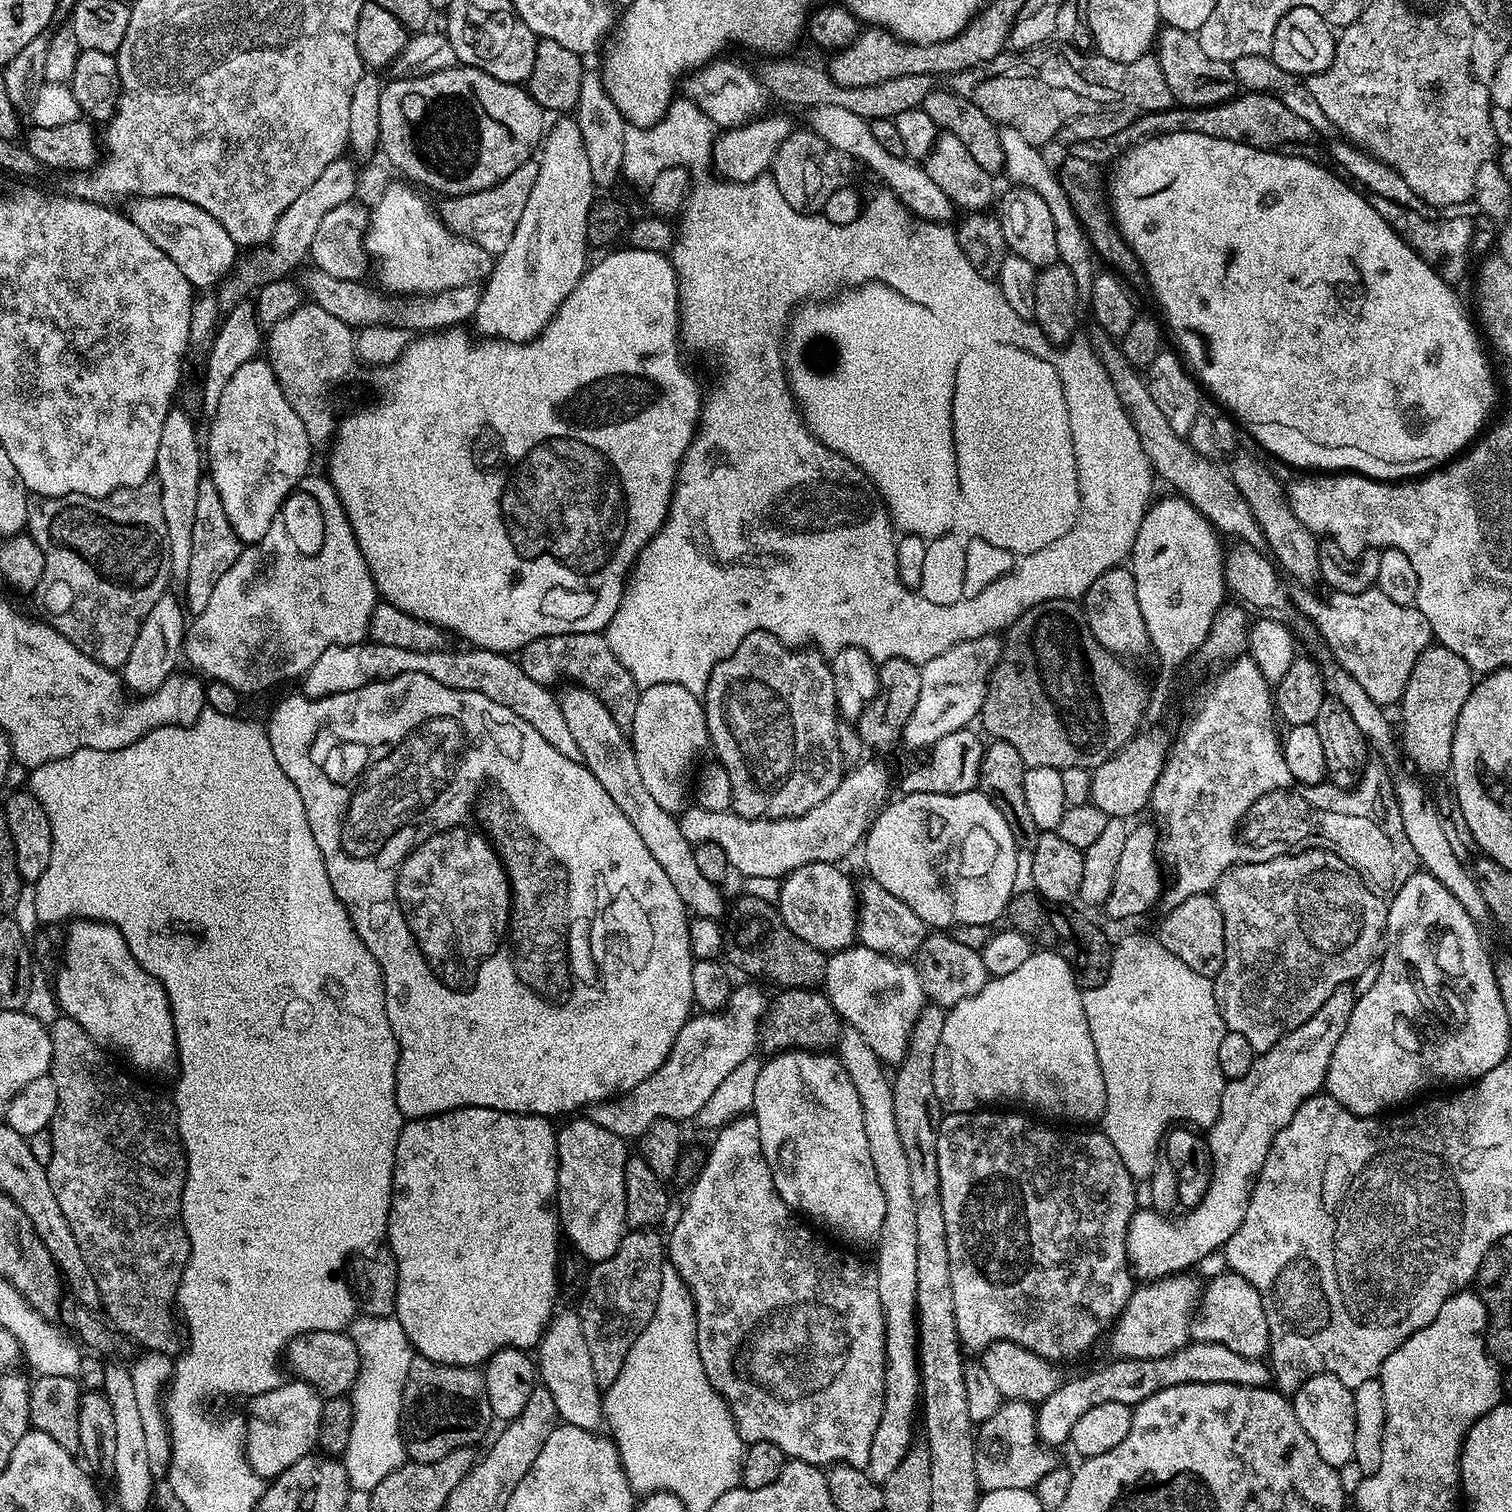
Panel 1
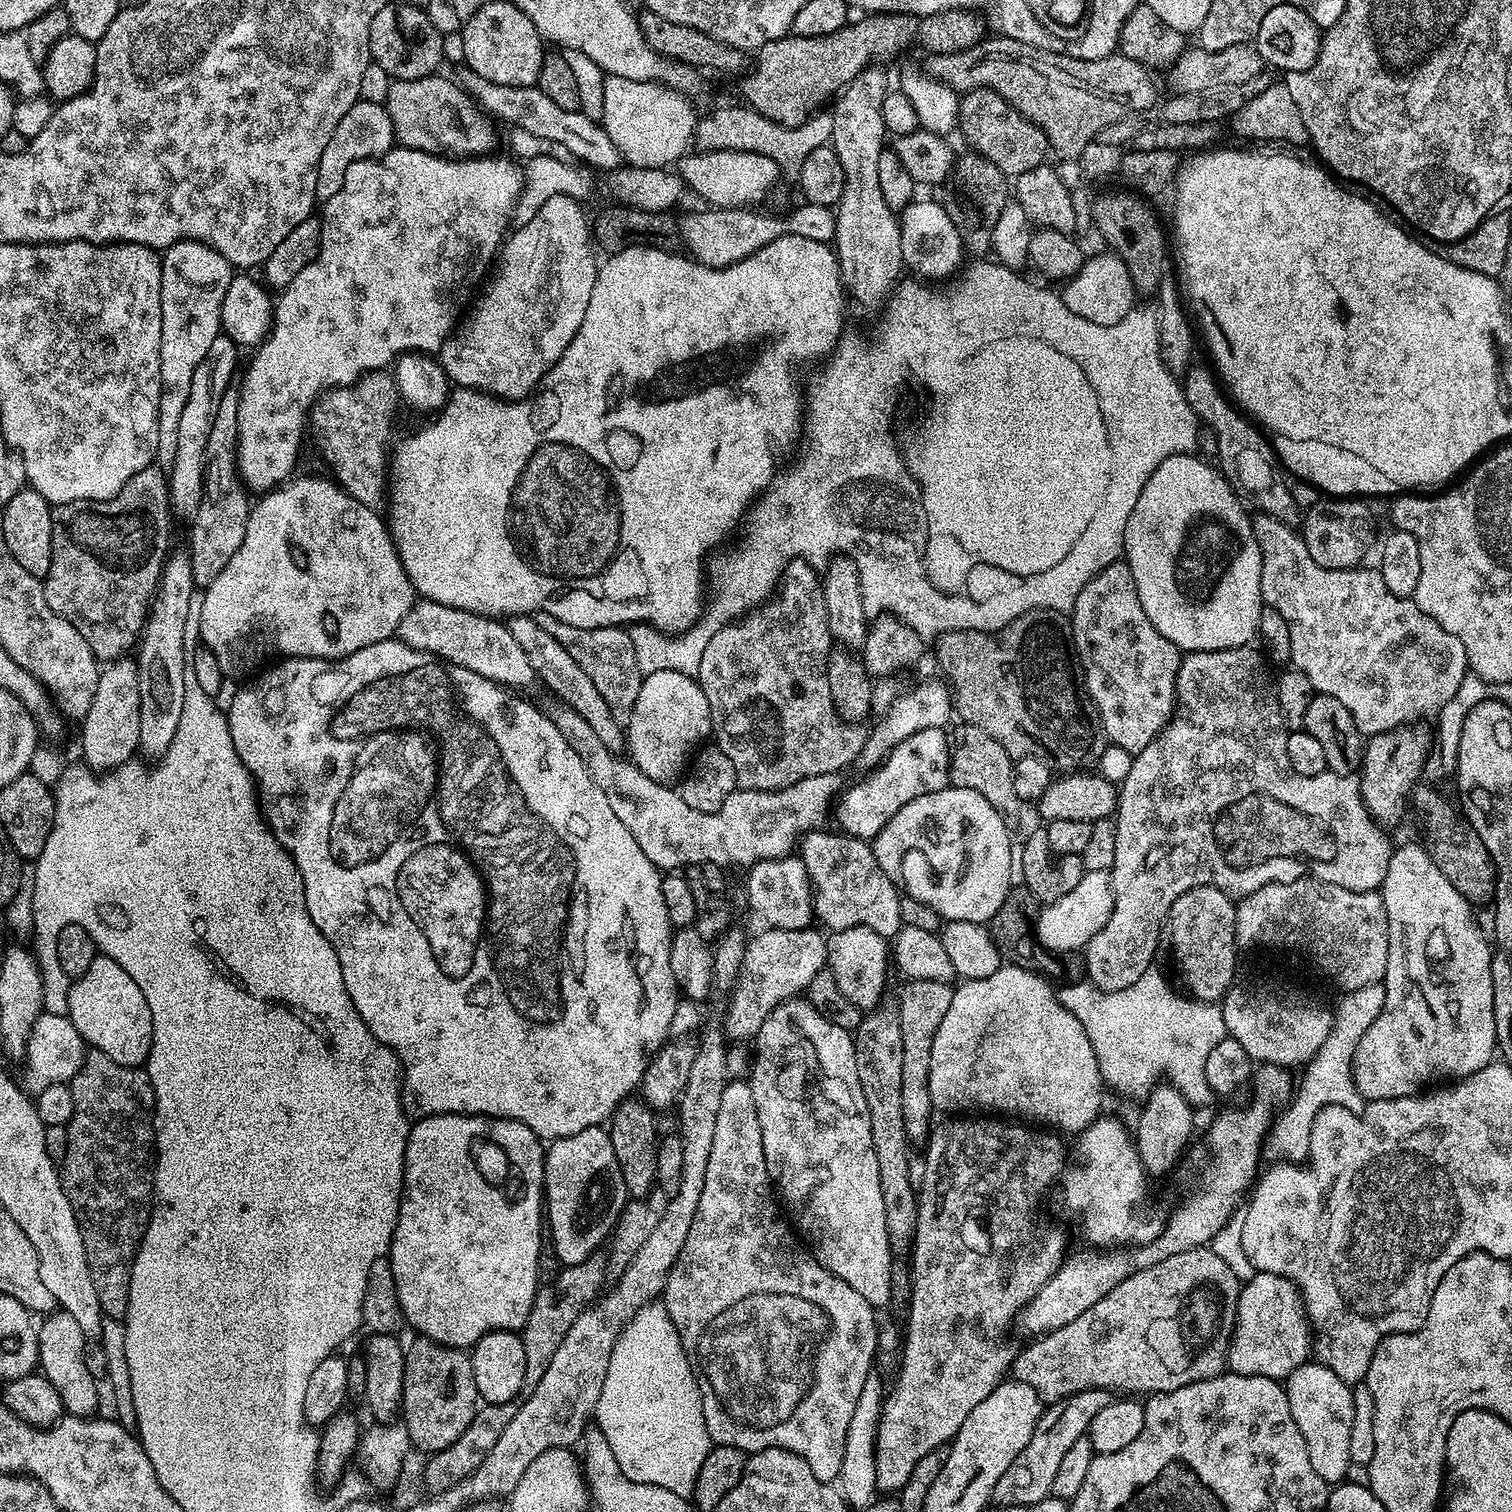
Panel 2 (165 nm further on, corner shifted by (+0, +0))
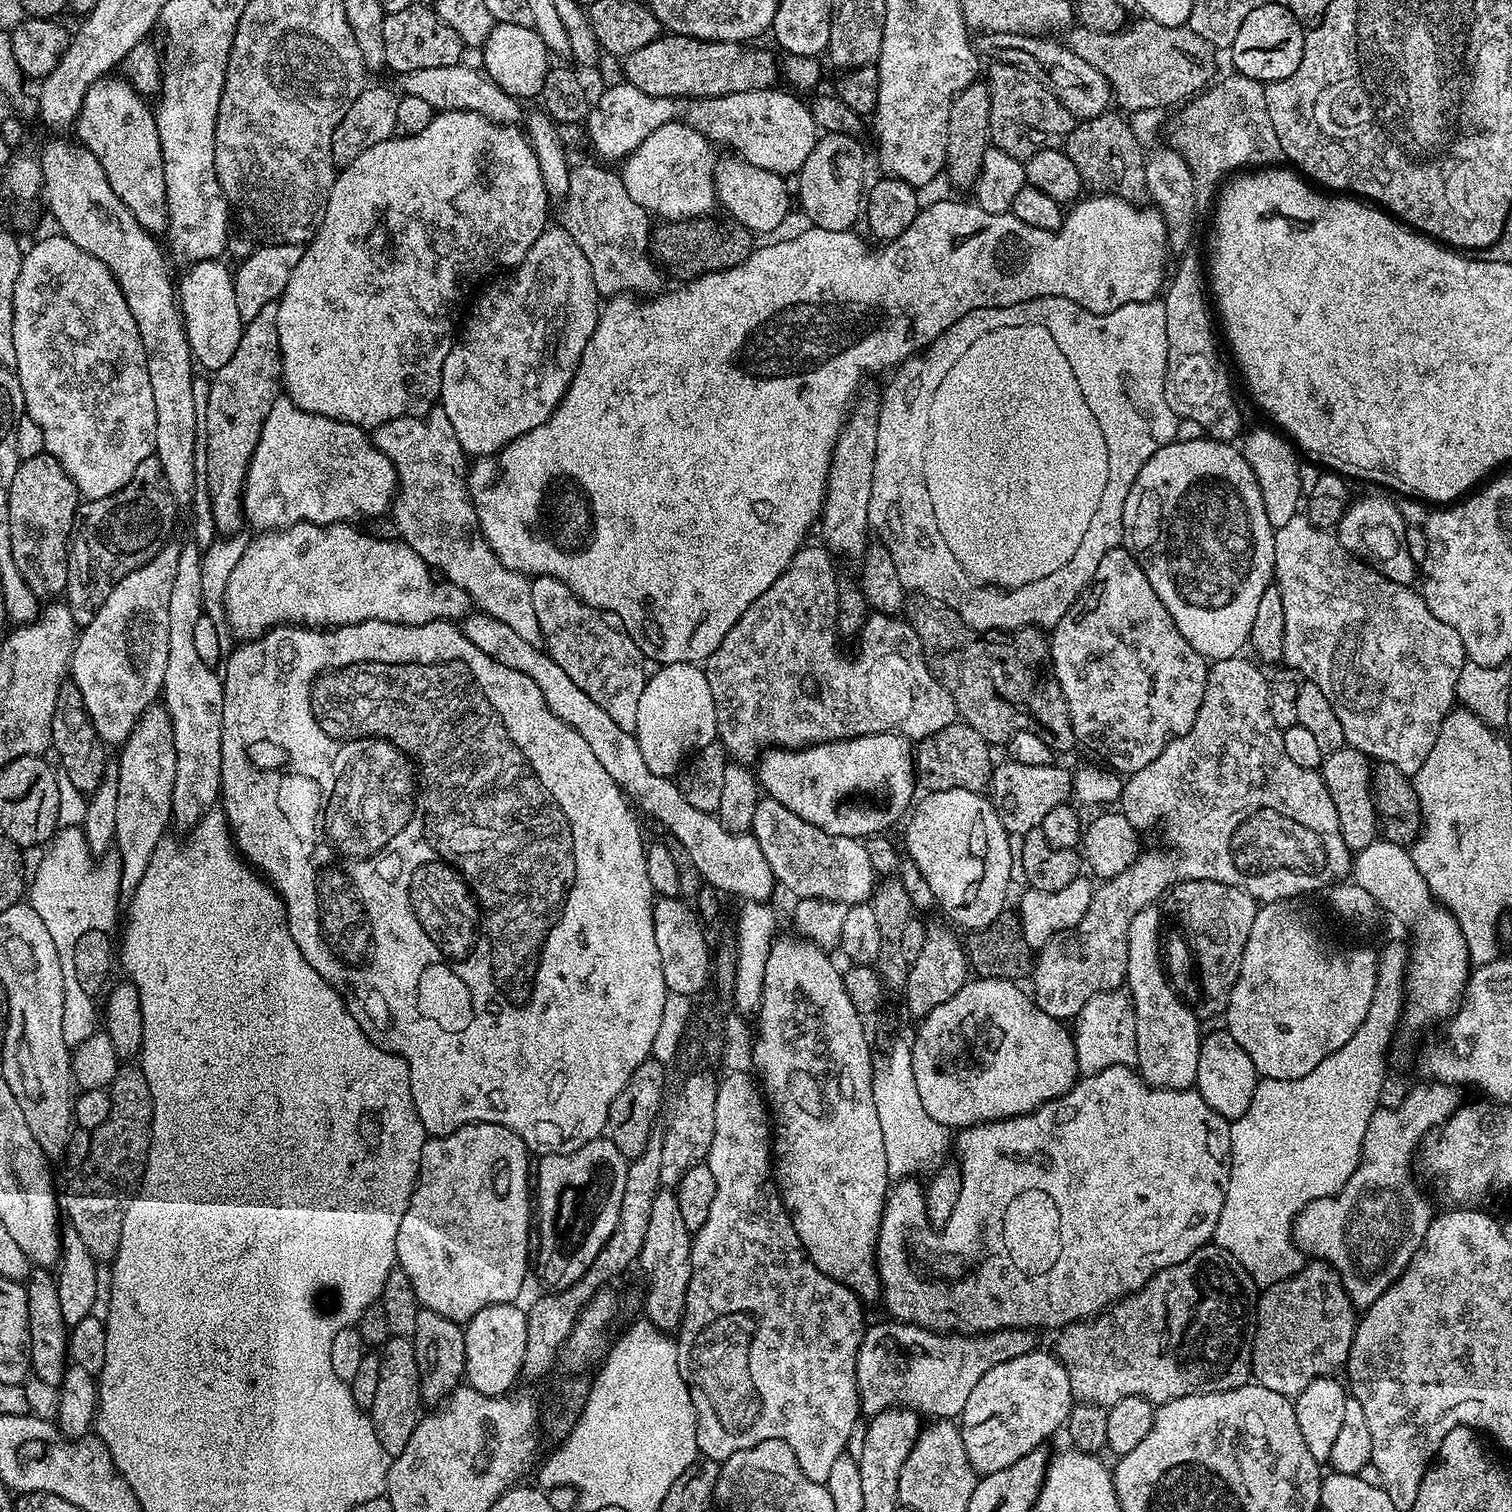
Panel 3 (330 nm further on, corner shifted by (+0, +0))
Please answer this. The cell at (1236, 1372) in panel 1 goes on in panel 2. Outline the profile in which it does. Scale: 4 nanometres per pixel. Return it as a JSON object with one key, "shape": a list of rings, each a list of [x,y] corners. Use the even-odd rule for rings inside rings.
{"shape":[[[1087,1388],[1065,1400],[1049,1403],[1043,1409],[1040,1420],[1033,1428],[1030,1440],[1025,1449],[1010,1463],[1009,1469],[998,1479],[994,1486],[992,1500],[1000,1503],[1004,1510],[1011,1510],[1014,1506],[1030,1506],[1049,1499],[1054,1474],[1066,1450],[1078,1442],[1078,1438],[1086,1435],[1090,1422],[1098,1415],[1098,1410],[1114,1399],[1111,1391],[1103,1388]]]}

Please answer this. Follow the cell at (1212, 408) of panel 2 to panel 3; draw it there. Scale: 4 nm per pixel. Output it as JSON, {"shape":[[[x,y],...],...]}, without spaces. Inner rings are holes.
{"shape":[[[1195,250],[1183,253],[1177,260],[1180,261],[1176,264],[1176,273],[1173,276],[1171,273],[1162,292],[1162,303],[1166,310],[1168,351],[1164,379],[1166,402],[1177,418],[1197,421],[1211,439],[1232,442],[1241,435],[1245,424],[1240,417],[1240,408],[1232,397],[1232,388],[1228,385],[1228,376],[1224,373],[1223,362],[1220,361],[1220,348],[1216,345],[1218,328],[1214,323],[1210,292],[1206,287],[1206,264],[1205,261],[1204,264],[1200,261]]]}

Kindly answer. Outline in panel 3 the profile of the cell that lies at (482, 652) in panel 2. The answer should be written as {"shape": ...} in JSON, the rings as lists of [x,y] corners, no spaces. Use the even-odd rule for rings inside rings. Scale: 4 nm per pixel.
{"shape":[[[473,610],[463,618],[462,631],[466,639],[482,650],[482,654],[490,654],[494,662],[502,662],[502,666],[510,666],[512,670],[526,674],[526,678],[542,690],[542,698],[546,698],[552,713],[586,738],[586,746],[590,746],[594,758],[598,758],[598,763],[605,768],[606,774],[610,774],[610,778],[614,778],[629,801],[641,813],[644,811],[646,815],[653,816],[668,831],[669,837],[686,846],[705,885],[716,888],[721,894],[729,892],[732,896],[740,896],[741,901],[772,900],[772,891],[778,888],[776,875],[772,873],[770,862],[766,860],[766,854],[755,836],[728,832],[713,813],[694,810],[694,806],[690,806],[680,793],[675,779],[654,774],[650,766],[646,766],[635,735],[622,730],[622,726],[618,726],[618,722],[614,722],[614,718],[610,718],[610,714],[606,714],[606,710],[602,710],[602,706],[598,706],[586,690],[580,689],[570,679],[570,674],[566,674],[566,670],[562,670],[562,666],[558,666],[558,662],[554,662],[541,645],[525,642],[515,630],[506,626],[506,622],[498,622],[479,610]]]}

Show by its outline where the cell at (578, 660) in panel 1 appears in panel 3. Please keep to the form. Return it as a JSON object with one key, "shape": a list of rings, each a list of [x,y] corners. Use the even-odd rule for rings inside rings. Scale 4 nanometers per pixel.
{"shape":[[[538,576],[532,580],[532,593],[534,594],[534,611],[538,614],[538,626],[542,626],[544,635],[543,647],[548,656],[570,674],[570,679],[622,730],[635,733],[638,726],[638,698],[642,698],[642,690],[646,679],[646,661],[640,655],[634,638],[622,626],[622,618],[618,614],[607,612],[601,608],[590,606],[582,602],[562,582],[554,576]]]}

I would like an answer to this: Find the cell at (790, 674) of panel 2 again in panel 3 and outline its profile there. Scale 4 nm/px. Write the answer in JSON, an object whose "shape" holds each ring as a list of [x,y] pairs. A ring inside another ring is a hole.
{"shape":[[[805,543],[803,548],[797,550],[790,566],[776,579],[774,586],[770,586],[770,590],[766,590],[766,594],[762,594],[762,598],[753,602],[746,610],[746,614],[742,614],[742,618],[738,618],[738,622],[734,622],[734,630],[730,630],[730,634],[726,634],[726,638],[722,638],[722,646],[718,646],[718,650],[714,650],[714,654],[710,654],[710,658],[703,661],[702,664],[706,682],[710,682],[710,694],[714,694],[716,735],[719,743],[724,745],[733,761],[741,764],[751,765],[761,753],[770,748],[787,748],[789,750],[809,748],[812,744],[825,744],[831,740],[852,740],[856,736],[873,736],[883,732],[899,732],[900,735],[907,736],[909,740],[919,742],[925,740],[930,734],[957,723],[958,720],[954,698],[943,688],[936,675],[928,669],[928,664],[924,660],[922,642],[907,619],[901,618],[899,615],[888,616],[884,612],[869,615],[858,635],[860,645],[856,648],[856,657],[853,660],[847,660],[840,653],[840,648],[836,645],[836,640],[838,641],[836,628],[838,571],[836,572],[835,566],[832,565],[833,553],[819,543],[817,543],[818,545],[812,543]]]}

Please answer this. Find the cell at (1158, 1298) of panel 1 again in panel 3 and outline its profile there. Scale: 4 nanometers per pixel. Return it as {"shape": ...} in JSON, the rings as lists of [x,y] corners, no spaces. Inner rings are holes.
{"shape":[[[1209,1242],[1186,1262],[1166,1266],[1139,1292],[1117,1300],[1110,1310],[1059,1329],[1054,1355],[1069,1375],[1073,1397],[1086,1404],[1111,1406],[1122,1398],[1145,1396],[1153,1405],[1199,1392],[1237,1388],[1252,1380],[1252,1343],[1256,1337],[1258,1285],[1226,1250]]]}

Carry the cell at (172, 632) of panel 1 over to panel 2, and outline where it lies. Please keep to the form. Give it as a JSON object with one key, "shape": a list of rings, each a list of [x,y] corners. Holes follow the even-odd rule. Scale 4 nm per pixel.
{"shape":[[[120,658],[101,671],[98,690],[94,690],[94,702],[90,702],[90,710],[79,725],[83,763],[96,774],[110,772],[129,763],[140,746],[139,721],[140,674],[131,659]]]}

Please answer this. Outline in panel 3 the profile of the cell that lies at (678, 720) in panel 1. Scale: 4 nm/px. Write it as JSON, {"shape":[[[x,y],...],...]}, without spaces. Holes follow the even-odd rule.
{"shape":[[[665,664],[655,671],[653,676],[651,673],[645,679],[642,698],[638,698],[638,726],[634,735],[646,766],[650,766],[654,774],[672,778],[681,771],[689,757],[717,739],[714,694],[710,694],[710,682],[706,682],[706,674],[700,664]]]}

